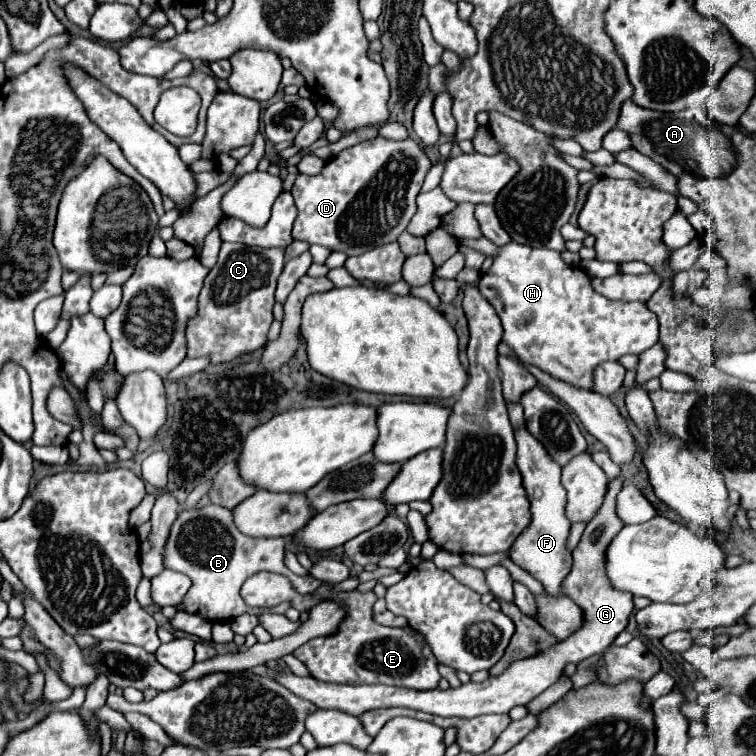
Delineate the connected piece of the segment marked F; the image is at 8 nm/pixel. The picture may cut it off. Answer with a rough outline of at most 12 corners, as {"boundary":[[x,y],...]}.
{"boundary":[[515,434],[531,504],[509,558],[549,596],[573,568],[561,466]]}

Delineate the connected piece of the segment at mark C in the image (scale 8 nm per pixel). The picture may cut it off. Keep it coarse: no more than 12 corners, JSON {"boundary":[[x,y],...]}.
{"boundary":[[223,242],[187,322],[219,366],[265,346],[283,248]]}

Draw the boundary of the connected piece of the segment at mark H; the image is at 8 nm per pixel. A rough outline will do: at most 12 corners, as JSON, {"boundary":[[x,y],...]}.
{"boundary":[[549,248],[495,256],[481,294],[527,364],[593,388],[657,342],[643,302],[609,300]]}

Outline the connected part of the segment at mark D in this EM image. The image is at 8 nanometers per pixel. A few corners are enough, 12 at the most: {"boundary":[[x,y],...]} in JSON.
{"boundary":[[411,138],[297,176],[293,238],[359,256],[395,242],[431,160]]}

